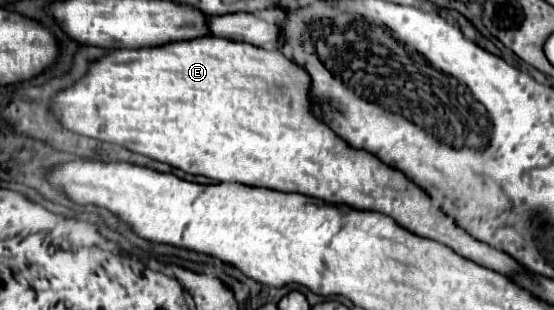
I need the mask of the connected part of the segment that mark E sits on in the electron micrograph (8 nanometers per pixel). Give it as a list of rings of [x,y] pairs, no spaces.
[[[205,36],[159,48],[115,50],[107,58],[95,62],[79,84],[55,94],[51,108],[59,122],[71,132],[121,144],[133,152],[181,168],[183,172],[201,174],[217,182],[239,182],[279,192],[297,192],[321,198],[329,204],[347,204],[357,210],[381,212],[395,218],[405,230],[421,238],[437,240],[463,258],[505,274],[507,278],[527,272],[517,260],[505,256],[499,248],[481,244],[469,236],[469,232],[457,228],[453,218],[443,216],[441,208],[425,196],[425,190],[411,184],[403,172],[385,166],[371,152],[349,148],[349,144],[345,144],[325,120],[313,116],[307,84],[309,76],[305,76],[305,68],[297,68],[281,50],[265,50],[247,42]]]

